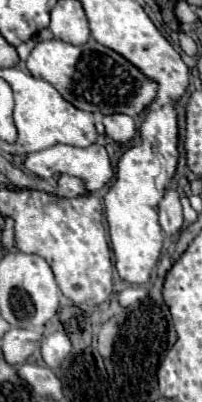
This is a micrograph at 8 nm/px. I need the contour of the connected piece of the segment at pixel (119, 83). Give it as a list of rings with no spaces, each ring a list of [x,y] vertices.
[[[56,38],[38,42],[26,60],[26,66],[34,78],[50,82],[66,102],[92,114],[128,114],[138,118],[158,92],[158,84],[154,80],[146,78],[146,74],[142,74],[134,64],[96,40],[88,40],[82,46],[66,44]]]

